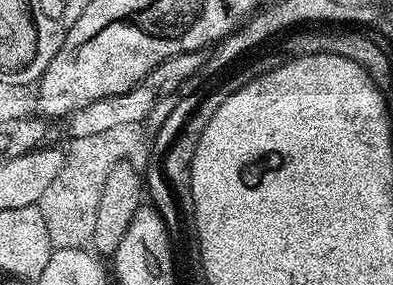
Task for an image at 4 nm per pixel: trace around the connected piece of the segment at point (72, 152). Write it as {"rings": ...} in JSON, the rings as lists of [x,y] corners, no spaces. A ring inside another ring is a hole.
{"rings":[[[118,124],[108,131],[98,132],[97,135],[69,141],[62,171],[58,172],[53,183],[42,192],[37,202],[43,212],[53,249],[74,249],[87,245],[96,225],[98,196],[106,174],[106,164],[114,162],[124,154],[138,156],[138,152],[142,150],[141,135],[144,131],[142,124]]]}

